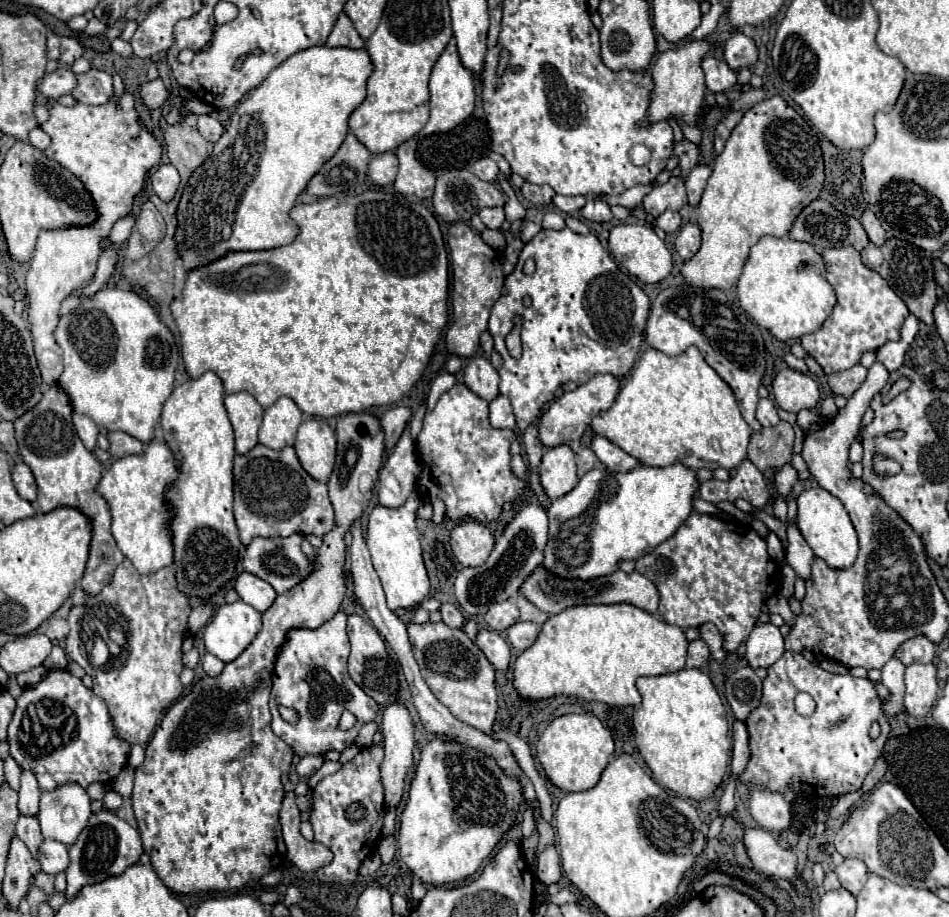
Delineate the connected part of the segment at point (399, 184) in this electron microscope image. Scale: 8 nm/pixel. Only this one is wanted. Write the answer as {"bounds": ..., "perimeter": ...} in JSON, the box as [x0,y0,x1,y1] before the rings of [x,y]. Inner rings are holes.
{"bounds":[395,141,435,199],"perimeter":[[[407,141],[397,149],[399,173],[395,179],[395,189],[403,195],[415,195],[419,199],[429,199],[433,195],[435,177],[415,159],[415,141]]]}

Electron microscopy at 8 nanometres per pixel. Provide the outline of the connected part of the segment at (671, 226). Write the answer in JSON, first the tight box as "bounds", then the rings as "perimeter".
{"bounds":[657,211,681,233],"perimeter":[[[665,211],[657,217],[657,227],[661,227],[665,233],[673,233],[681,227],[681,215],[677,211]]]}

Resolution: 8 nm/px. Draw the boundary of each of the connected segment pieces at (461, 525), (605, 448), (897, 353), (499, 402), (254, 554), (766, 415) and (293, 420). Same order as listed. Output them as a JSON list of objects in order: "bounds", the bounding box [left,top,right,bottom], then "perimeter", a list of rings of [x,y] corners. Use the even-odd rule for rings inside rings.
[{"bounds":[451,519,495,567],"perimeter":[[[465,519],[455,523],[455,527],[451,529],[451,549],[463,567],[477,567],[477,563],[485,563],[485,559],[493,551],[493,543],[495,543],[493,533],[481,521]]]},{"bounds":[591,435,641,471],"perimeter":[[[595,435],[593,437],[591,449],[605,463],[605,467],[609,471],[631,471],[633,467],[639,467],[641,465],[635,457],[627,455],[623,449],[619,449],[615,443],[611,443],[609,439],[605,439],[601,435]]]},{"bounds":[877,339,909,371],"perimeter":[[[901,339],[899,341],[889,341],[877,351],[877,361],[883,363],[889,371],[897,371],[903,365],[907,349],[909,349],[909,345],[903,345]]]},{"bounds":[489,395,515,429],"perimeter":[[[499,395],[489,403],[489,421],[495,429],[515,429],[515,417],[509,399]]]},{"bounds":[243,535,315,595],"perimeter":[[[291,535],[291,537],[277,537],[277,539],[263,539],[257,537],[251,541],[251,545],[247,547],[245,559],[243,559],[243,567],[247,573],[257,575],[259,579],[267,581],[279,595],[289,591],[291,587],[299,585],[313,569],[315,569],[315,557],[307,557],[301,549],[301,535]]]},{"bounds":[757,399,779,427],"perimeter":[[[759,399],[759,405],[757,405],[757,421],[763,427],[775,427],[779,423],[779,415],[777,415],[775,403],[771,399]]]},{"bounds":[259,397,303,449],"perimeter":[[[281,397],[277,403],[265,409],[265,417],[259,429],[259,443],[269,449],[283,449],[295,443],[295,433],[303,421],[303,413],[289,397]]]}]

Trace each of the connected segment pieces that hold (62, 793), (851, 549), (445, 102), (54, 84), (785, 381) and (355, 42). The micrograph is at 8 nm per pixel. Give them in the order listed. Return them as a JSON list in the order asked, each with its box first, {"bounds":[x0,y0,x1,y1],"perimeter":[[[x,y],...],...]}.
[{"bounds":[39,785,91,845],"perimeter":[[[63,785],[41,795],[39,823],[45,839],[55,839],[73,845],[79,833],[87,827],[91,815],[91,799],[87,791],[77,785]]]},{"bounds":[797,487,859,569],"perimeter":[[[811,487],[797,497],[797,505],[799,505],[797,527],[803,539],[809,543],[809,547],[815,551],[815,555],[825,559],[829,567],[837,567],[837,569],[851,567],[857,559],[859,545],[857,545],[855,527],[843,503],[837,497],[833,497],[829,491],[825,491],[823,487]]]},{"bounds":[423,39,475,135],"perimeter":[[[451,39],[449,45],[443,49],[441,57],[437,59],[437,63],[433,65],[433,71],[431,71],[431,79],[429,79],[429,109],[431,109],[431,115],[429,115],[429,121],[427,125],[423,127],[423,133],[425,135],[433,135],[433,133],[447,133],[451,129],[455,129],[457,125],[461,125],[471,113],[473,113],[473,107],[475,107],[475,87],[473,87],[473,75],[471,71],[467,71],[461,61],[459,61],[459,55],[457,55],[457,47],[455,47],[455,41]]]},{"bounds":[37,67,77,99],"perimeter":[[[59,67],[55,73],[47,73],[37,87],[45,97],[59,99],[61,95],[69,95],[77,87],[77,75],[67,67]]]},{"bounds":[773,367,819,413],"perimeter":[[[785,367],[773,381],[775,403],[791,413],[801,409],[813,409],[819,403],[819,387],[811,375]]]},{"bounds":[327,13,365,49],"perimeter":[[[341,13],[329,39],[327,39],[327,45],[329,47],[353,47],[353,49],[359,49],[359,47],[365,47],[365,41],[359,37],[357,29],[353,27],[351,19]]]}]

